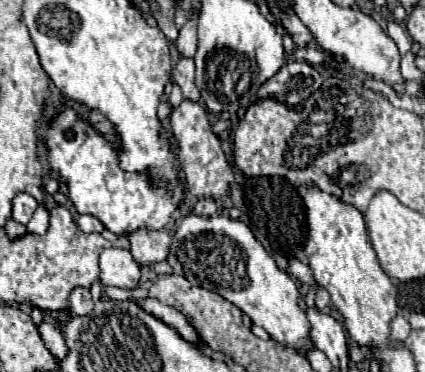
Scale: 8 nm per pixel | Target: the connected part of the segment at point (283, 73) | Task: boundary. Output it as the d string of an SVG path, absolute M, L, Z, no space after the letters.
M289 61L259 87L257 97L273 97L289 107L295 107L317 91L321 83L323 79L315 67L305 61Z

